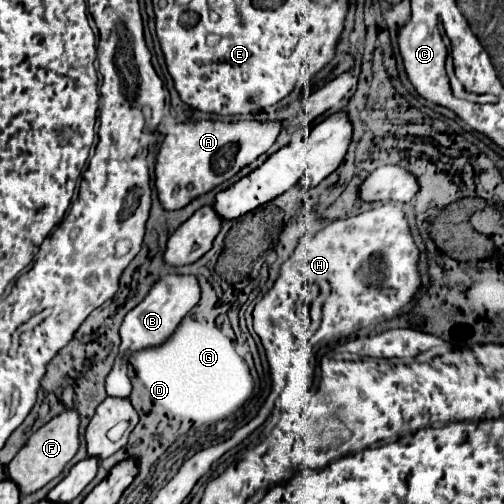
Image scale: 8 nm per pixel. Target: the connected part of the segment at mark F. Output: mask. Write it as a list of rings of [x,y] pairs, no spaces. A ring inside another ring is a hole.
[[[68,408],[28,438],[26,446],[14,456],[14,460],[8,466],[10,480],[18,484],[22,494],[32,494],[40,490],[42,486],[46,486],[52,478],[56,478],[64,470],[64,466],[74,458],[74,454],[80,448],[78,428],[80,428],[80,414],[74,408]]]

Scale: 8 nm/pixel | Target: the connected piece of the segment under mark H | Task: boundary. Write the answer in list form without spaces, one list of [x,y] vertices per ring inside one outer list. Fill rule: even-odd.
[[[384,204],[358,216],[336,220],[308,242],[300,242],[290,260],[284,262],[280,276],[270,288],[270,292],[254,308],[254,330],[266,348],[270,370],[280,370],[284,368],[284,364],[290,364],[292,360],[288,360],[288,356],[292,356],[294,350],[298,350],[312,338],[312,304],[320,304],[322,316],[328,316],[328,330],[338,330],[340,336],[350,336],[360,328],[396,316],[422,286],[418,260],[420,250],[412,238],[406,214],[394,204]]]

